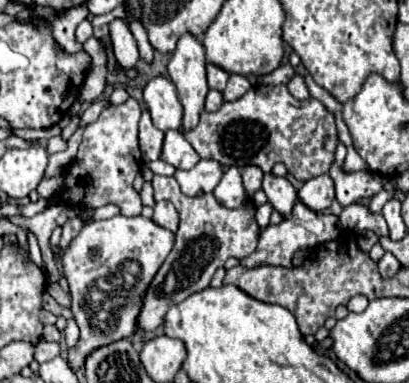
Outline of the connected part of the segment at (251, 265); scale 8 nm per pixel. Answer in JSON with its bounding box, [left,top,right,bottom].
[241,199,341,269]

